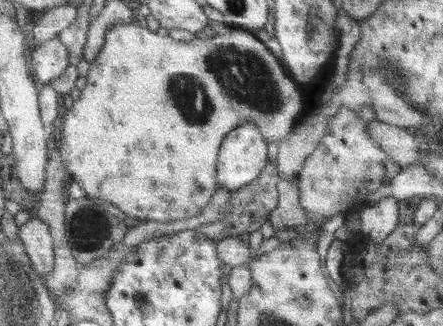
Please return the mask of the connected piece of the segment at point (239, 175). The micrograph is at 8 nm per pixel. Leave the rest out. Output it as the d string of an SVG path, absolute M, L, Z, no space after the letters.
M254 123L242 124L225 136L217 158L218 185L236 191L257 180L267 166L267 141Z

